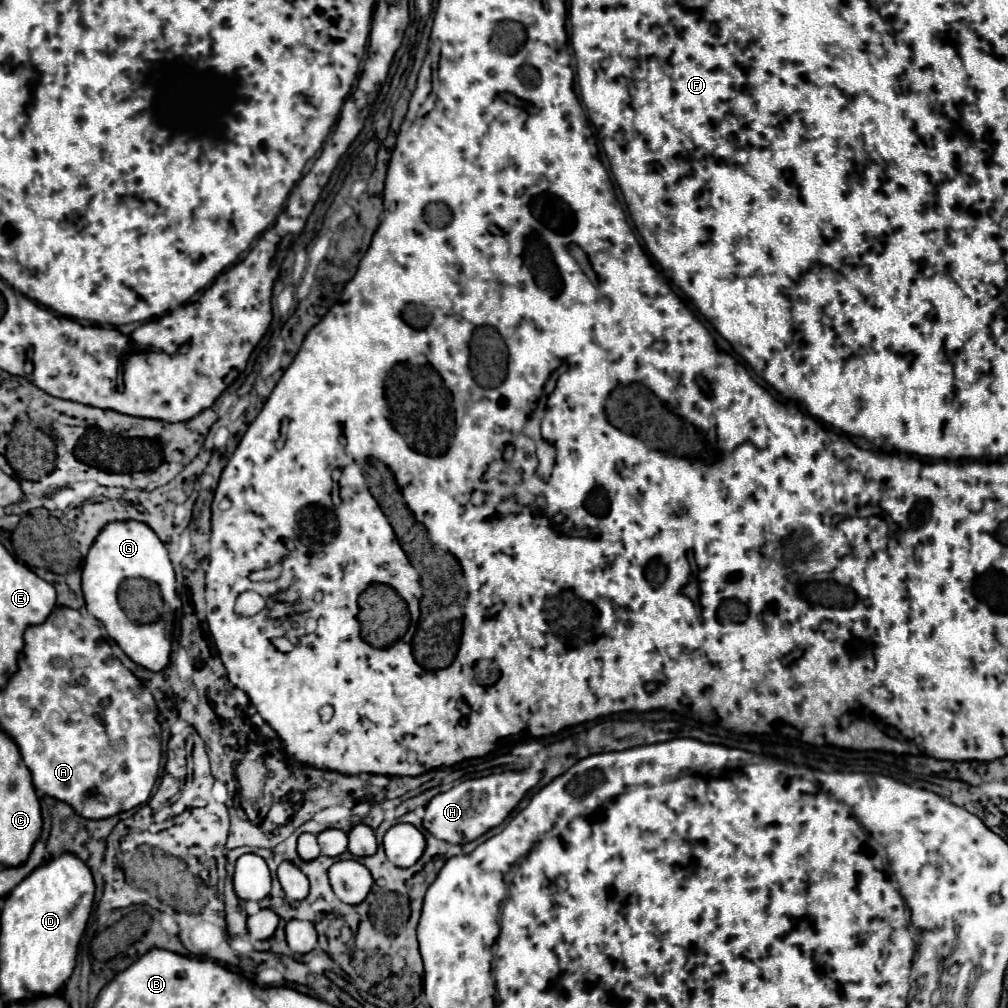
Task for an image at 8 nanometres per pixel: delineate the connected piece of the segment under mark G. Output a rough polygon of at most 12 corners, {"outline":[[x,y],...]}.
{"outline":[[141,522],[109,524],[81,572],[87,610],[139,666],[169,664],[167,616],[129,624],[117,604],[127,578],[181,606],[157,534]]}

